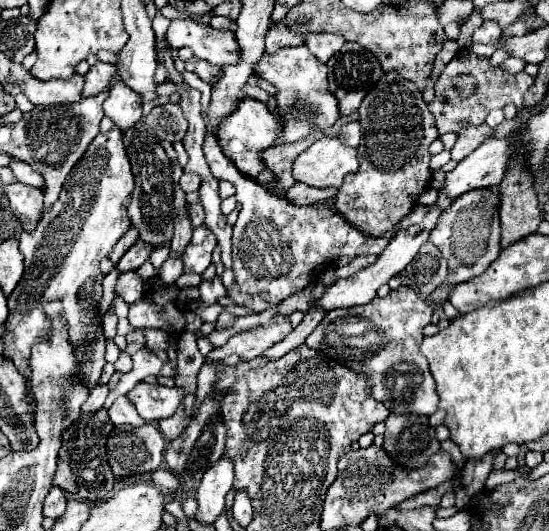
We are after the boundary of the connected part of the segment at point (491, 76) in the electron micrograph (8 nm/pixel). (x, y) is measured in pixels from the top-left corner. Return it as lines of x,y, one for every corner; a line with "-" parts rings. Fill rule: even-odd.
467,48
459,50
457,56
445,66
439,82
435,84
435,100
429,104
431,114
437,120
437,130
439,134
445,132
461,132
471,124
483,124
485,116
489,114
489,110
493,108
505,108
507,104
515,104
517,108
523,106
523,94
527,92
527,88
533,84
533,76
519,72
519,74
507,74
503,72
499,66
491,66
487,58
477,58
475,54
471,54
-
457,74
473,74
477,78
477,92
469,98
461,98
455,90
455,82
457,82

